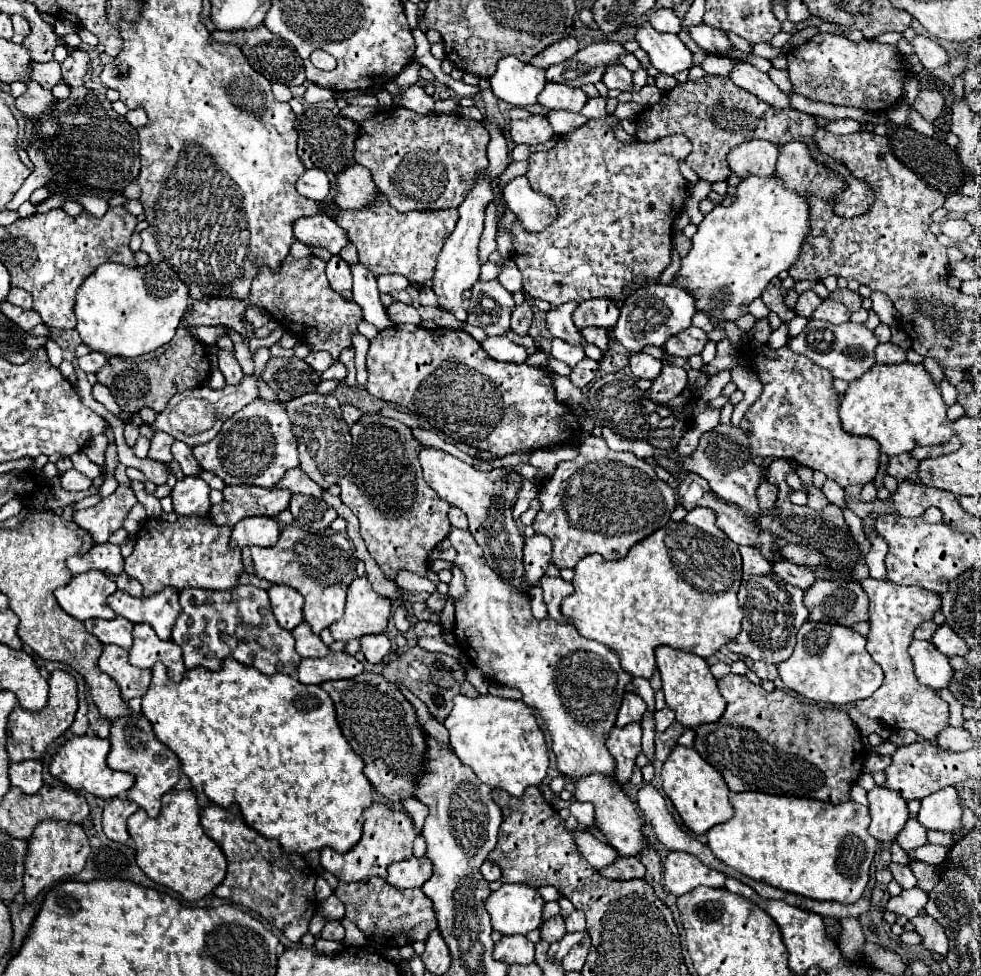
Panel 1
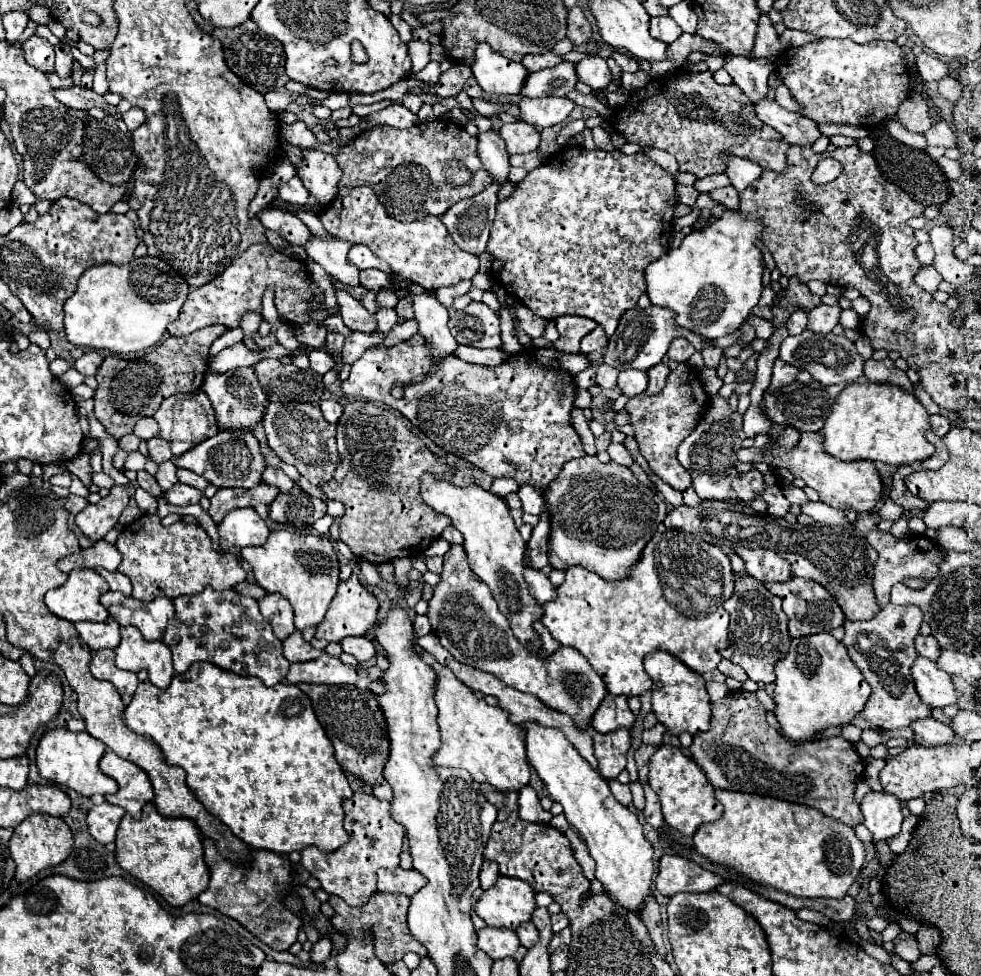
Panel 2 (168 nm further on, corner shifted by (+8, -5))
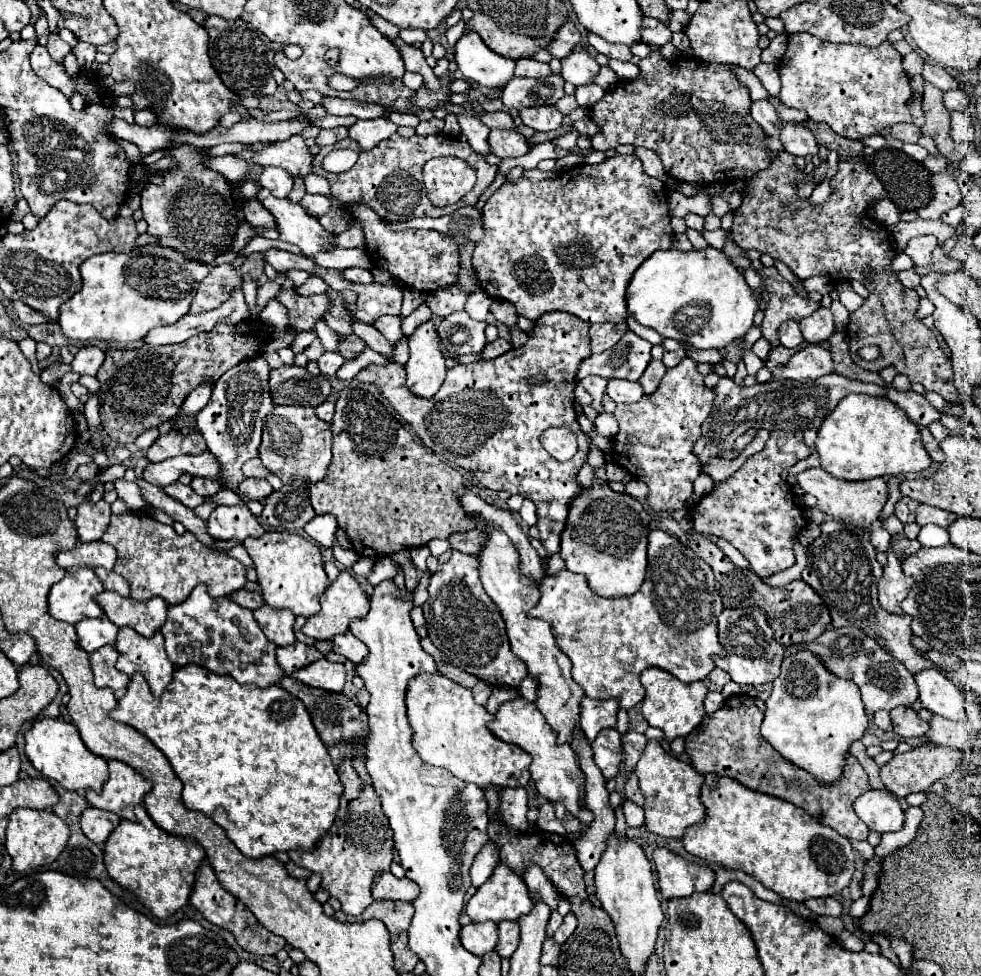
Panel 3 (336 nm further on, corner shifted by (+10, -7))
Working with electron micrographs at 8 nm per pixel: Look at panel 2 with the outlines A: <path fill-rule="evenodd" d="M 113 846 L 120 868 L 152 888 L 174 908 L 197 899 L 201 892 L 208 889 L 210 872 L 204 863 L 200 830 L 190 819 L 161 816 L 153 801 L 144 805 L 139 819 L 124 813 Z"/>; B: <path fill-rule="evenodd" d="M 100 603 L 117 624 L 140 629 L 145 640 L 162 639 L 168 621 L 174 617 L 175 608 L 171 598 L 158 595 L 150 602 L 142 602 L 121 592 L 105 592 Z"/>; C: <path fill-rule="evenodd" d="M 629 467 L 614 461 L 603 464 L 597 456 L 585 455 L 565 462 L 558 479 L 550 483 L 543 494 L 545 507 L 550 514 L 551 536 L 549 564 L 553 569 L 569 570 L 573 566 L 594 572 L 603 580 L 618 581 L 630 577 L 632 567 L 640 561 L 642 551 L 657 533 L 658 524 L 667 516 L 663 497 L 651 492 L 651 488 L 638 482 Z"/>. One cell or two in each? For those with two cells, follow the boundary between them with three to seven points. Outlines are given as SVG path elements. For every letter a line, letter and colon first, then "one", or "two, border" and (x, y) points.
A: one
B: one
C: one

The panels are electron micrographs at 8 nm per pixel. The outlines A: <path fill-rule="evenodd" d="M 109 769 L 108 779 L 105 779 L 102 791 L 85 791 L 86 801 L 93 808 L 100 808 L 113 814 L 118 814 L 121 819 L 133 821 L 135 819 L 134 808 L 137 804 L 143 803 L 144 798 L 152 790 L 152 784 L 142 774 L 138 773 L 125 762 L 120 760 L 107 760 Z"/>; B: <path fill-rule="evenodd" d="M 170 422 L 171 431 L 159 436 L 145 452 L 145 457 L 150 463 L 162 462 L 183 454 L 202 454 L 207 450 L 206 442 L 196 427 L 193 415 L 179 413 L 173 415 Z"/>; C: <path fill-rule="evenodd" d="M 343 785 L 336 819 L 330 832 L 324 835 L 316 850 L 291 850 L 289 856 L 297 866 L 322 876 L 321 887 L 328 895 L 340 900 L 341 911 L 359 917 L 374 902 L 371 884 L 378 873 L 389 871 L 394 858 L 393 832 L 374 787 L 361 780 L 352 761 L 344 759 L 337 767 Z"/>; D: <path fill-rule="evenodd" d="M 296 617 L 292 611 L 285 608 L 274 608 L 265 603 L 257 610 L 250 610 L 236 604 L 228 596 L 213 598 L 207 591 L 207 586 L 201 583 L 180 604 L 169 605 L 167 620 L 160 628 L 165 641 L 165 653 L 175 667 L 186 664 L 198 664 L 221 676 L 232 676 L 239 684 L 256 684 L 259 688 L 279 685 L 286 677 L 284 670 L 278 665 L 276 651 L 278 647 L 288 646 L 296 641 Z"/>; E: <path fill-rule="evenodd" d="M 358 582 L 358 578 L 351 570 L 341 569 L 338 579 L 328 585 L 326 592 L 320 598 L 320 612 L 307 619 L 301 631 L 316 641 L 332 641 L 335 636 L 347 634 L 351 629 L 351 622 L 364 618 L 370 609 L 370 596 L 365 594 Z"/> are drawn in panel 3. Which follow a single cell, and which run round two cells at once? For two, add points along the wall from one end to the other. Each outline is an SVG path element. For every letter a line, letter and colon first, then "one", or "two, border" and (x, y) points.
A: one
B: two, border (196, 429), (187, 436), (180, 432), (171, 431)
C: one
D: two, border (253, 610), (253, 618), (261, 631), (270, 641), (279, 646)
E: one

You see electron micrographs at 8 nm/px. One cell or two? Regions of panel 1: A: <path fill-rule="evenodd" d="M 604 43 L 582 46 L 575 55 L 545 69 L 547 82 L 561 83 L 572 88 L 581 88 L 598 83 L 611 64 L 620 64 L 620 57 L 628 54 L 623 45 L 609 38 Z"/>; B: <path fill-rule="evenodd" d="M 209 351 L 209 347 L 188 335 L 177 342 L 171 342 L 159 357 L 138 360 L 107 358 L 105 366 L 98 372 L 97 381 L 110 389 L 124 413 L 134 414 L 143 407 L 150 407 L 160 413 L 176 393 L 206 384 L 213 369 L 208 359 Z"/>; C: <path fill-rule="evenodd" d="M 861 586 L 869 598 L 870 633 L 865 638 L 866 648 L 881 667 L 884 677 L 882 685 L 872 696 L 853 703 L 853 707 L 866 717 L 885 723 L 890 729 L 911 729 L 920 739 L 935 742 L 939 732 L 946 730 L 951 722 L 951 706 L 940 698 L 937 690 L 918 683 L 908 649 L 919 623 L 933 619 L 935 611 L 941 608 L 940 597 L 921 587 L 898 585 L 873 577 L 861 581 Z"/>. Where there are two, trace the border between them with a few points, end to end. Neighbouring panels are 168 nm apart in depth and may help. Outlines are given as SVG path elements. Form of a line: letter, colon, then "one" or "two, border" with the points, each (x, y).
A: one
B: one
C: one

